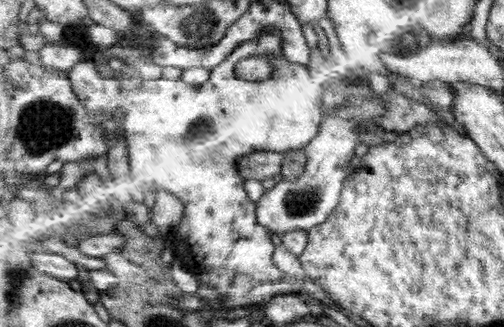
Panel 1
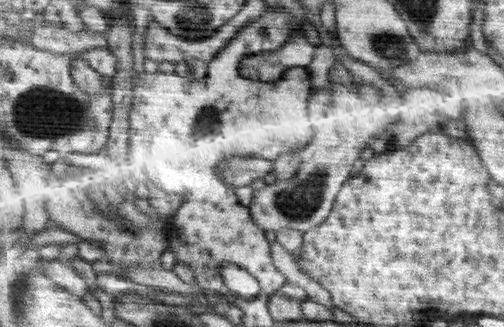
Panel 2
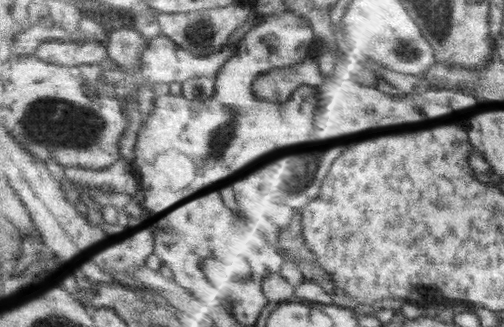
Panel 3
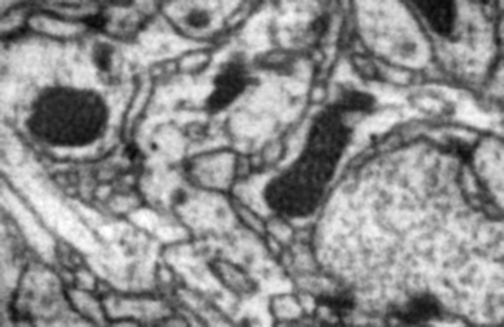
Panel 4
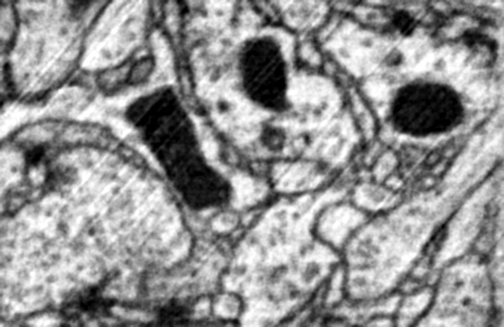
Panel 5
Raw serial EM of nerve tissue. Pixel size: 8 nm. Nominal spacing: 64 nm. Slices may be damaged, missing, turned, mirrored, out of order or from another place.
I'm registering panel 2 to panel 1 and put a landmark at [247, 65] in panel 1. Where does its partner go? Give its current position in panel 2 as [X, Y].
[245, 64]

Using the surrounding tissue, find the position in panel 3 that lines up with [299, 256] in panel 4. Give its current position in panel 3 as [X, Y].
[293, 232]

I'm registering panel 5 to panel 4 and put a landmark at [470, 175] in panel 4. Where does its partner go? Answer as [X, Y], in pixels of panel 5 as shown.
[30, 172]

